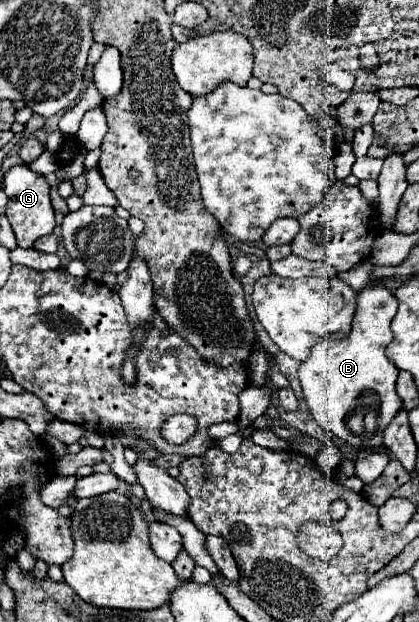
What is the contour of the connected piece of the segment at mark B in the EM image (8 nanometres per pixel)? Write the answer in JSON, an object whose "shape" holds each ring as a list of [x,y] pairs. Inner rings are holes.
{"shape":[[[382,284],[364,288],[358,294],[358,308],[354,314],[352,332],[344,340],[314,346],[310,358],[298,368],[308,410],[314,414],[322,428],[330,430],[334,436],[348,442],[350,446],[380,448],[384,444],[384,428],[402,410],[402,400],[396,394],[398,368],[386,354],[388,344],[394,340],[390,322],[396,314],[396,306],[396,298]],[[364,394],[372,396],[372,400],[366,400],[366,410],[362,418],[364,432],[354,432],[348,428],[348,422],[358,404],[358,398]]]}

